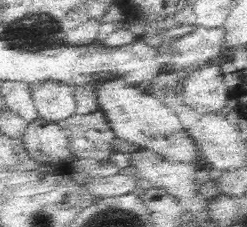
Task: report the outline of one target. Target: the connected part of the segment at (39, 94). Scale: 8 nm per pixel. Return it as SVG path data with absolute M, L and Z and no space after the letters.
M38 81L27 85L40 118L58 123L74 113L77 106L74 87L58 81Z

